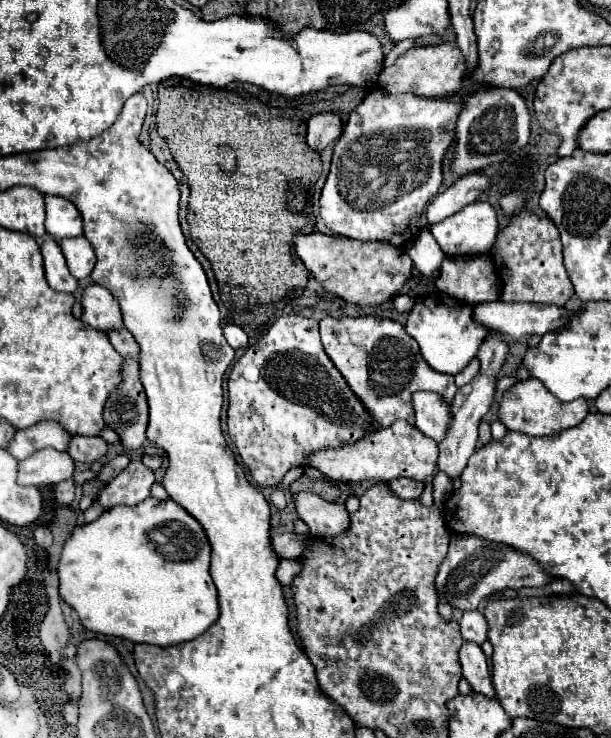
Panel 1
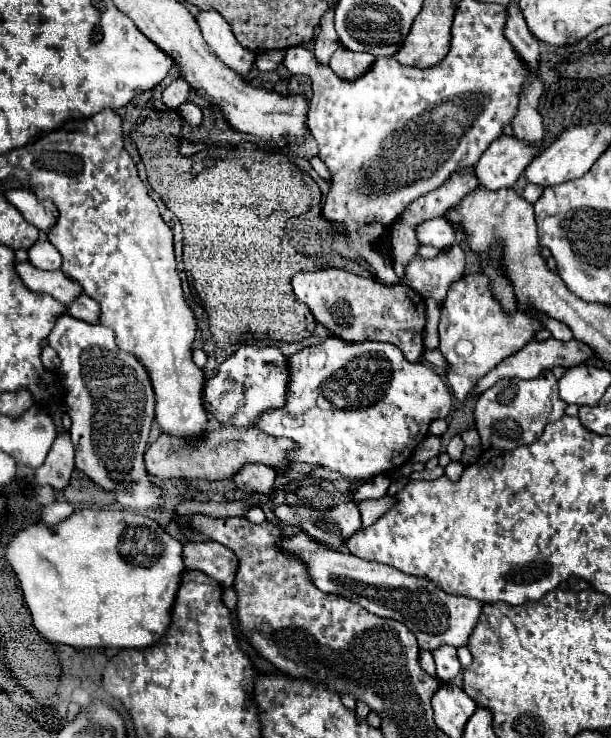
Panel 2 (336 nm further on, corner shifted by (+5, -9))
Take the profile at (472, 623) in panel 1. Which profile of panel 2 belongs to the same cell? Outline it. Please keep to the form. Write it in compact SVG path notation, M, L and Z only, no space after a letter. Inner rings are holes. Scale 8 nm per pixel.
M439 647L433 651L433 659L435 659L435 667L437 667L437 677L441 681L449 681L453 679L461 665L459 665L459 659L457 659L457 649L455 647Z

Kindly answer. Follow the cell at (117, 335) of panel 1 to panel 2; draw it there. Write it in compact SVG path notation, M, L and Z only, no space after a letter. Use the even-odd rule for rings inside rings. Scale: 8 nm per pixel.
M81 293L73 305L69 305L67 313L71 317L77 317L77 319L83 319L87 323L99 323L97 317L99 317L99 305L97 301L93 301L89 295Z

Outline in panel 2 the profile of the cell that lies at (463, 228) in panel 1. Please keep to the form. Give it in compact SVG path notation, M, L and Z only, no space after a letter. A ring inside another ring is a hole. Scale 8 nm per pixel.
M443 217L427 219L417 227L417 241L421 245L431 245L431 247L437 247L437 249L445 249L445 247L453 245L455 229Z

